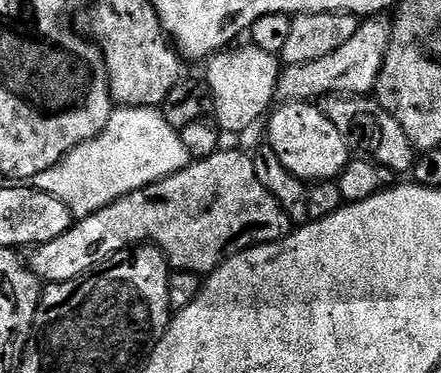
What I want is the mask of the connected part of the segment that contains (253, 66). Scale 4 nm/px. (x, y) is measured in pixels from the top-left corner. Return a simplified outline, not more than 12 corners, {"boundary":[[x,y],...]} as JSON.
{"boundary":[[254,46],[208,61],[222,133],[272,107],[280,59]]}

